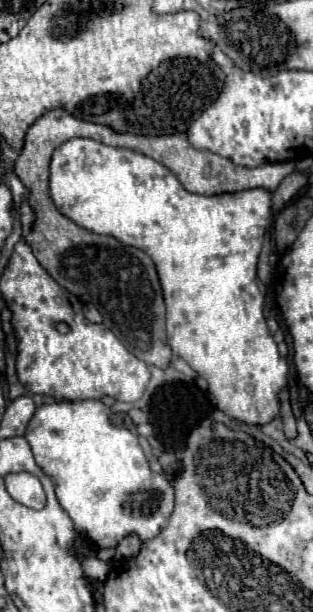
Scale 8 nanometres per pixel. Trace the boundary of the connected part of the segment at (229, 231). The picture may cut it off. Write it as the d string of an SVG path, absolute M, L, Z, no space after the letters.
M71 139L55 149L49 191L57 209L79 227L111 235L123 245L145 251L159 273L167 305L167 341L199 377L207 379L217 407L247 425L267 425L281 413L279 391L287 385L287 359L281 357L263 317L263 295L255 283L263 235L271 225L271 193L249 189L233 195L193 195L183 189L165 165L131 149L103 145L93 139Z

